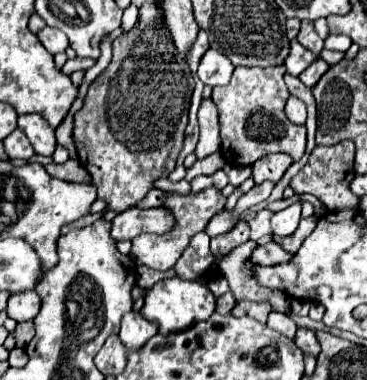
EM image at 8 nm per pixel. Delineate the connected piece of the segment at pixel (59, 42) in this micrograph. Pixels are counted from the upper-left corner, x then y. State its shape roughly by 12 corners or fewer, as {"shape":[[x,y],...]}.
{"shape":[[45,26],[37,38],[51,54],[69,46],[61,30]]}

